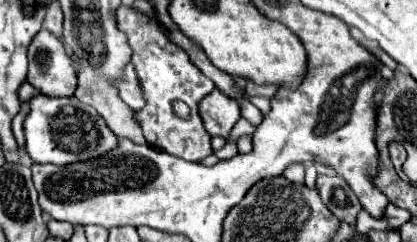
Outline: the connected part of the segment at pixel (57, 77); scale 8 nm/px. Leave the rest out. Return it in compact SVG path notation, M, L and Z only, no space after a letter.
M42 29L28 47L28 83L48 97L68 97L76 89L76 73L66 57L64 45Z

